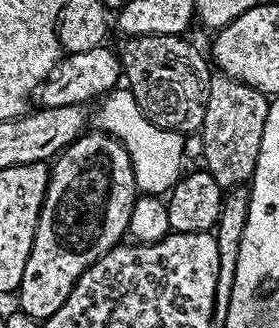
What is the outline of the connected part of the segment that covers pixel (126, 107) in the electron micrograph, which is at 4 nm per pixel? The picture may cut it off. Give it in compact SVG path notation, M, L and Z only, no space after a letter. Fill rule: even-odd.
M116 88L102 99L100 108L93 114L93 122L104 134L111 134L129 152L129 160L133 164L133 176L136 187L143 194L163 196L179 181L184 169L183 153L184 135L177 131L166 130L151 123L138 106L137 100L127 88Z

